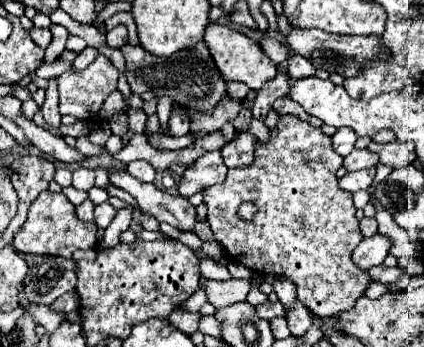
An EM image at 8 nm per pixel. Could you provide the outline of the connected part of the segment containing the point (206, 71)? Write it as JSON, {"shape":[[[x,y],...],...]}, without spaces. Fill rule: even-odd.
{"shape":[[[199,41],[195,47],[177,51],[177,55],[171,55],[165,59],[149,55],[141,47],[133,47],[133,45],[123,45],[121,53],[125,55],[125,61],[127,61],[127,79],[129,79],[131,91],[137,95],[151,93],[151,91],[159,97],[167,95],[175,103],[189,107],[193,113],[211,113],[227,95],[225,79],[217,69],[205,41]]]}

